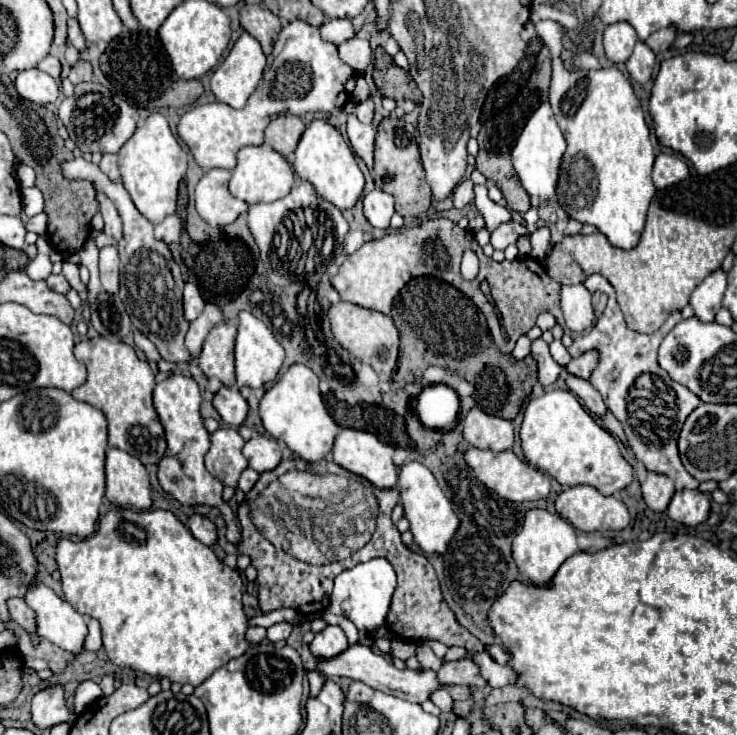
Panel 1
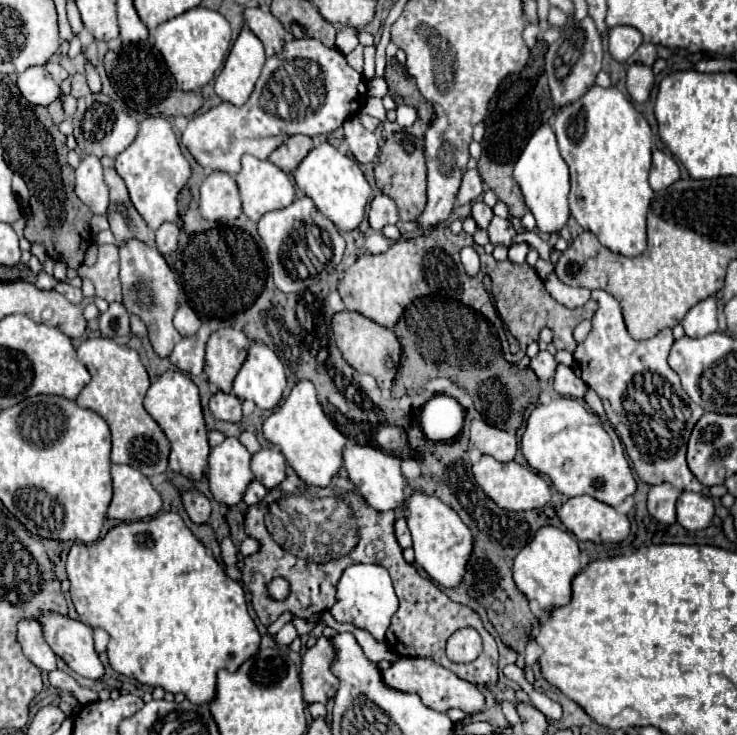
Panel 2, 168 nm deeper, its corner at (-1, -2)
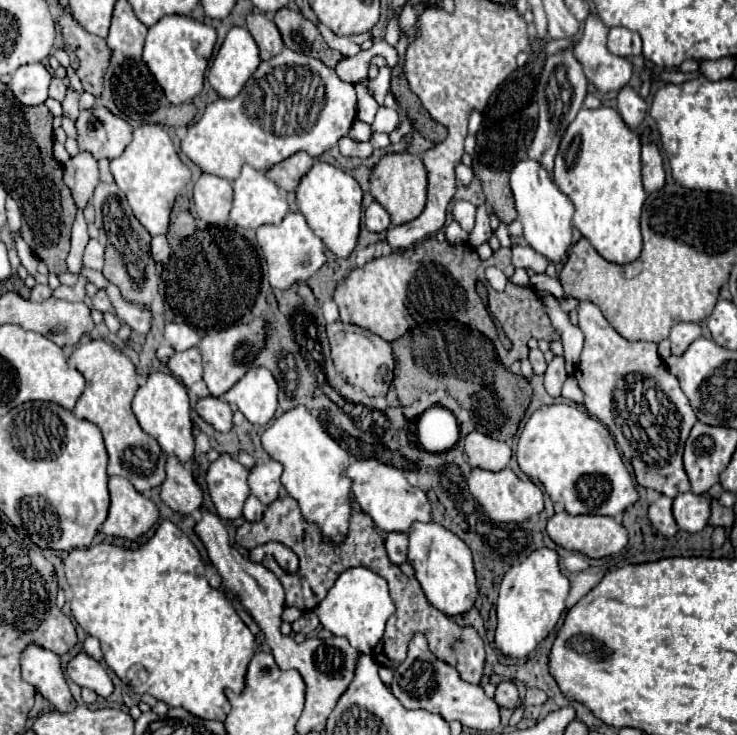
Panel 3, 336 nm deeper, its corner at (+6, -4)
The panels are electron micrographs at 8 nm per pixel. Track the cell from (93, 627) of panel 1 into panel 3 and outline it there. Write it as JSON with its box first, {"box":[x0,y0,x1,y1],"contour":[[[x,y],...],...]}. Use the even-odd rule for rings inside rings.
{"box":[83,637,103,661],"contour":[[[87,637],[87,639],[85,639],[85,643],[83,643],[83,651],[85,651],[87,655],[91,655],[93,659],[97,659],[97,661],[103,659],[101,645],[99,645],[99,641],[97,641],[95,637]]]}

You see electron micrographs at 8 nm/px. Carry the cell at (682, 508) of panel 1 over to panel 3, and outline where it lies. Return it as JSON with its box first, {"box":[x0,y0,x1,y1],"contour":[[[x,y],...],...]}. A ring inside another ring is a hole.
{"box":[673,491,711,533],"contour":[[[691,491],[681,493],[673,499],[673,515],[675,515],[679,529],[697,533],[705,529],[707,519],[711,515],[709,499],[705,495],[695,495]]]}

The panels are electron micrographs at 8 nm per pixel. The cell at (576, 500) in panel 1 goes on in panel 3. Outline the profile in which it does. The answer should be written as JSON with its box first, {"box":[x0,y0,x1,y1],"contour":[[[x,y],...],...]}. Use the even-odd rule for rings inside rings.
{"box":[547,511,627,559],"contour":[[[565,511],[553,515],[547,523],[547,533],[563,549],[579,551],[591,559],[603,559],[609,555],[619,553],[627,545],[627,531],[621,523],[617,523],[613,517],[601,517],[601,515],[567,515]]]}

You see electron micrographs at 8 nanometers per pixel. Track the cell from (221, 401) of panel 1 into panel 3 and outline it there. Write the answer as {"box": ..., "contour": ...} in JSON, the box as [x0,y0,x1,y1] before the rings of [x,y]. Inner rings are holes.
{"box":[195,397,233,431],"contour":[[[205,397],[205,399],[199,399],[197,405],[195,405],[197,413],[209,423],[213,425],[217,431],[229,431],[233,427],[231,423],[231,417],[233,417],[233,409],[231,405],[221,399],[221,397]]]}

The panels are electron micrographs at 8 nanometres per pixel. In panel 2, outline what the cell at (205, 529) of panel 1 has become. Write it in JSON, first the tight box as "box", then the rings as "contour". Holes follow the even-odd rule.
{"box":[182,491,210,525],"contour":[[[188,491],[182,495],[184,507],[188,517],[196,523],[196,525],[204,525],[210,519],[210,501],[198,493],[198,491]]]}

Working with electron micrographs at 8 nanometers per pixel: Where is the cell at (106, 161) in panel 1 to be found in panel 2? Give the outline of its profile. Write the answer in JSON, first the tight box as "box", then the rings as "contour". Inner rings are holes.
{"box":[104,167,154,243],"contour":[[[114,167],[104,169],[106,185],[110,187],[110,207],[108,207],[108,221],[114,237],[122,243],[128,237],[138,237],[146,243],[154,243],[154,231],[146,227],[144,219],[134,209],[126,185],[122,177],[116,173]]]}

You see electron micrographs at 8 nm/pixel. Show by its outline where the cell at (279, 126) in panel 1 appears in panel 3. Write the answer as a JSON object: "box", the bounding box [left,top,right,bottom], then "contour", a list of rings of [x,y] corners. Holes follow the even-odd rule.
{"box":[265,153,313,191],"contour":[[[295,153],[293,157],[277,163],[265,175],[283,191],[295,191],[299,179],[313,167],[313,157],[307,153]]]}

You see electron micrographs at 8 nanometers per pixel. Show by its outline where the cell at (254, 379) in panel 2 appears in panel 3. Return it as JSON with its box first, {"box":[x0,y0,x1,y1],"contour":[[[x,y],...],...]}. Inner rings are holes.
{"box":[223,367,277,425],"contour":[[[251,367],[223,399],[233,403],[253,425],[267,425],[277,409],[277,381],[265,367]]]}

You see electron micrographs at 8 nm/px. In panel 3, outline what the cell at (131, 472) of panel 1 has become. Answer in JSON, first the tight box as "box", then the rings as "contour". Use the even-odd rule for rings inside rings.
{"box":[103,479,159,541],"contour":[[[109,479],[111,509],[103,523],[103,533],[109,537],[137,541],[143,537],[159,519],[159,511],[151,499],[141,495],[127,479]]]}

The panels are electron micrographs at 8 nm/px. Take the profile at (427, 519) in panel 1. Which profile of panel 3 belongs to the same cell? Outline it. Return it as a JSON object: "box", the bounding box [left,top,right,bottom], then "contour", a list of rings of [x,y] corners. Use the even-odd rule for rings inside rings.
{"box":[407,523,479,617],"contour":[[[413,523],[409,529],[409,557],[407,561],[415,569],[415,577],[427,601],[447,617],[461,617],[471,611],[479,589],[475,585],[475,571],[469,547],[451,531],[437,523]]]}

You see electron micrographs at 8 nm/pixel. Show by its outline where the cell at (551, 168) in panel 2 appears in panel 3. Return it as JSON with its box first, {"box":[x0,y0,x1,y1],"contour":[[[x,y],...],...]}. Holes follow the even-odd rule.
{"box":[511,159,573,265],"contour":[[[523,159],[511,171],[511,189],[515,195],[515,205],[519,213],[519,221],[523,223],[525,241],[537,253],[541,253],[549,263],[557,265],[563,261],[571,247],[571,215],[573,203],[557,189],[553,179],[541,167],[541,163],[533,159]]]}

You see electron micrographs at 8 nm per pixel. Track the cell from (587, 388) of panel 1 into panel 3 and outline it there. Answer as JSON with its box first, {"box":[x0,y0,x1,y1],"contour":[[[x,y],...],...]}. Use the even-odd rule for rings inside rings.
{"box":[545,357,565,397],"contour":[[[553,357],[553,361],[549,363],[547,371],[545,371],[545,389],[551,397],[559,397],[561,395],[561,385],[565,383],[565,357]]]}

